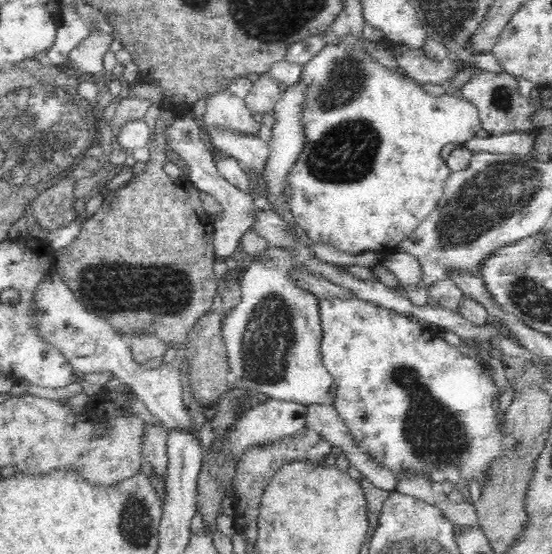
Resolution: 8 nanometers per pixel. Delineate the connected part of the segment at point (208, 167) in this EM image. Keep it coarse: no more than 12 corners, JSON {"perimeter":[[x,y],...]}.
{"perimeter":[[177,118],[167,144],[190,182],[223,206],[214,218],[214,253],[232,256],[257,224],[254,192],[220,176],[199,138],[197,118]]}

